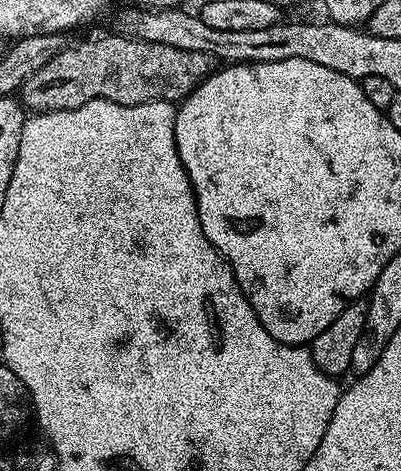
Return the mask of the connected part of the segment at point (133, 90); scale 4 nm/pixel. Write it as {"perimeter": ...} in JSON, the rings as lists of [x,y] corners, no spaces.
{"perimeter":[[[108,33],[102,39],[89,39],[86,43],[66,45],[61,52],[39,73],[27,77],[25,84],[19,92],[19,102],[22,107],[33,113],[42,111],[66,111],[75,109],[92,99],[106,99],[119,105],[139,105],[151,99],[164,99],[166,101],[180,101],[186,99],[202,81],[211,74],[210,56],[195,53],[187,49],[171,49],[171,45],[162,43],[148,43],[142,39],[130,39],[128,35]]]}

